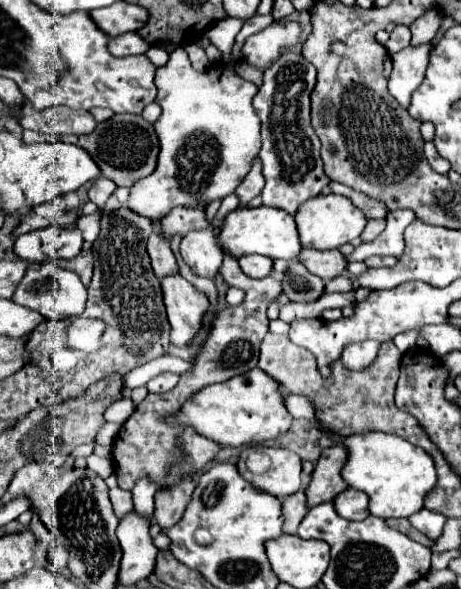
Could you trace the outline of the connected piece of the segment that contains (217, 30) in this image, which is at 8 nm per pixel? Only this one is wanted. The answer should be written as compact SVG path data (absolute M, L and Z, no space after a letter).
M225 18L217 24L213 24L205 36L211 40L211 44L215 44L219 50L221 50L221 60L223 64L233 64L233 56L231 56L231 50L233 50L233 44L235 44L235 34L241 30L241 26L245 24L245 20L239 20L239 18Z

